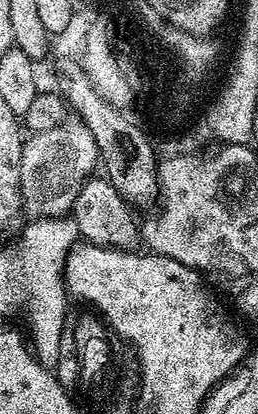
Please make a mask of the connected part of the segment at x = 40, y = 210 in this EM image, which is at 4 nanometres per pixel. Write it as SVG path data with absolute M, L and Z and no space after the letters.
M67 117L56 128L31 134L22 144L20 165L25 210L34 217L69 216L80 189L95 174L94 166L97 168L99 163L98 146L81 118Z

